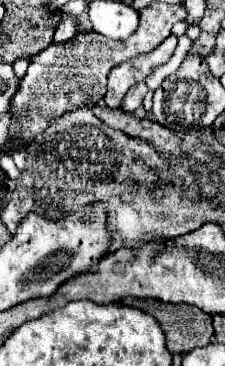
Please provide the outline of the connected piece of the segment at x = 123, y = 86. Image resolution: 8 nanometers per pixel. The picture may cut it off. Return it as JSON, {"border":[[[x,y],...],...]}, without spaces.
{"border":[[[169,35],[157,49],[153,49],[151,53],[139,55],[131,61],[125,61],[121,65],[117,65],[115,69],[111,69],[109,73],[109,81],[107,81],[107,93],[105,93],[105,105],[109,109],[119,109],[123,103],[123,97],[127,93],[127,89],[131,89],[131,85],[137,85],[139,81],[145,81],[145,77],[159,65],[165,65],[173,51],[177,47],[177,37]]]}

